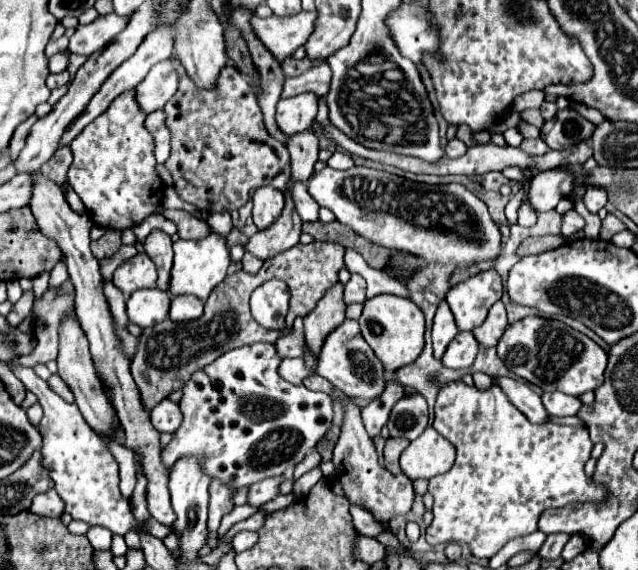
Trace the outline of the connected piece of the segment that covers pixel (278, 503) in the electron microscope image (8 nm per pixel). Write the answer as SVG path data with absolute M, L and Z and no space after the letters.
M289 493L288 495L279 495L273 501L266 503L259 507L260 510L265 510L268 512L273 512L276 510L281 510L295 502L294 493Z

